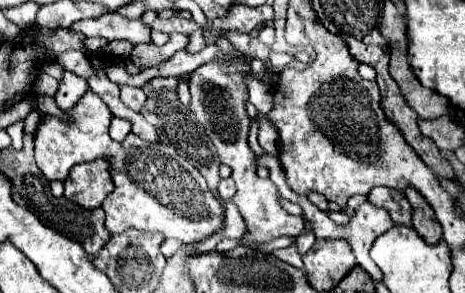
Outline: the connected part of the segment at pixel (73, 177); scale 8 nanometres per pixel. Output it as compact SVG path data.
M90 161L74 165L64 181L64 197L84 209L96 209L112 191L108 161Z

